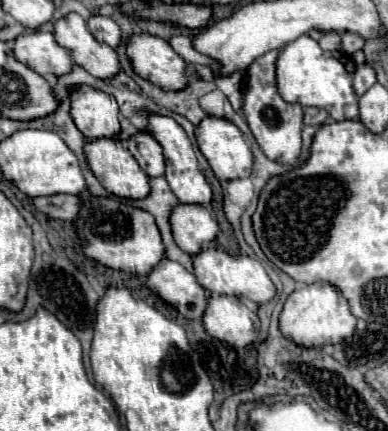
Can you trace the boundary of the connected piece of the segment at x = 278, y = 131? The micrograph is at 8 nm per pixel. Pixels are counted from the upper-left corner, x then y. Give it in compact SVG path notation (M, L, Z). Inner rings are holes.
M269 50L267 54L259 56L249 68L247 68L247 84L245 84L245 96L243 100L243 116L251 128L251 134L255 136L259 148L269 160L281 162L281 164L295 164L297 156L301 152L301 124L303 124L303 108L299 104L285 102L275 86L275 60L279 50Z

